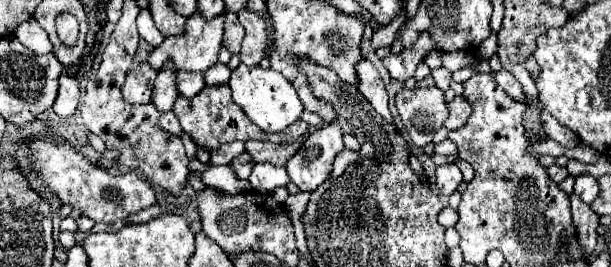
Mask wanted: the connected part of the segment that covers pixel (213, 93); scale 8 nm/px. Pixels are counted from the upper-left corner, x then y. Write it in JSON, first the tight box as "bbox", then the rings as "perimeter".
{"bbox":[172,85,310,151],"perimeter":[[[228,85],[204,87],[196,97],[178,97],[172,111],[176,113],[180,127],[194,139],[194,143],[208,151],[218,149],[224,143],[250,141],[250,139],[274,141],[274,143],[294,143],[300,135],[308,133],[308,129],[310,129],[310,125],[306,121],[294,121],[286,129],[286,133],[264,133],[262,129],[256,129],[256,125],[252,125],[252,121],[248,121],[248,117],[244,117],[244,111],[232,101]]]}

